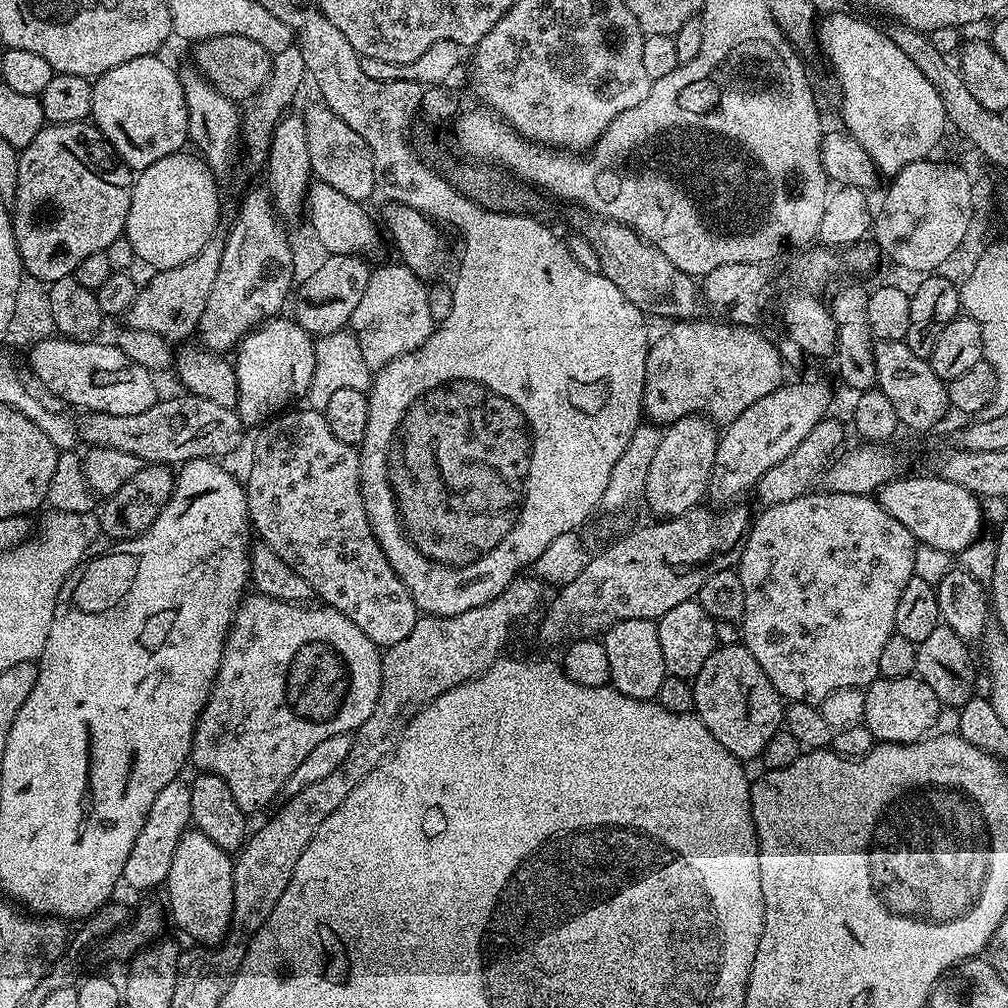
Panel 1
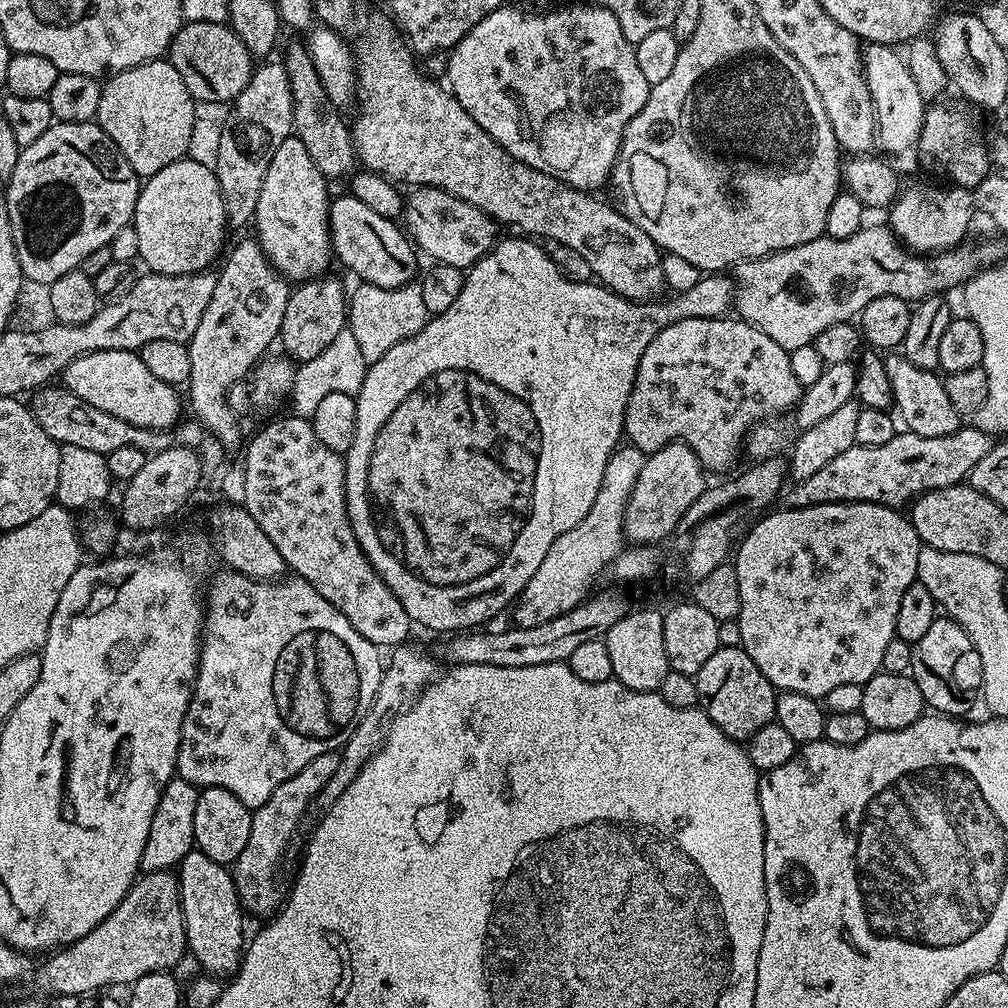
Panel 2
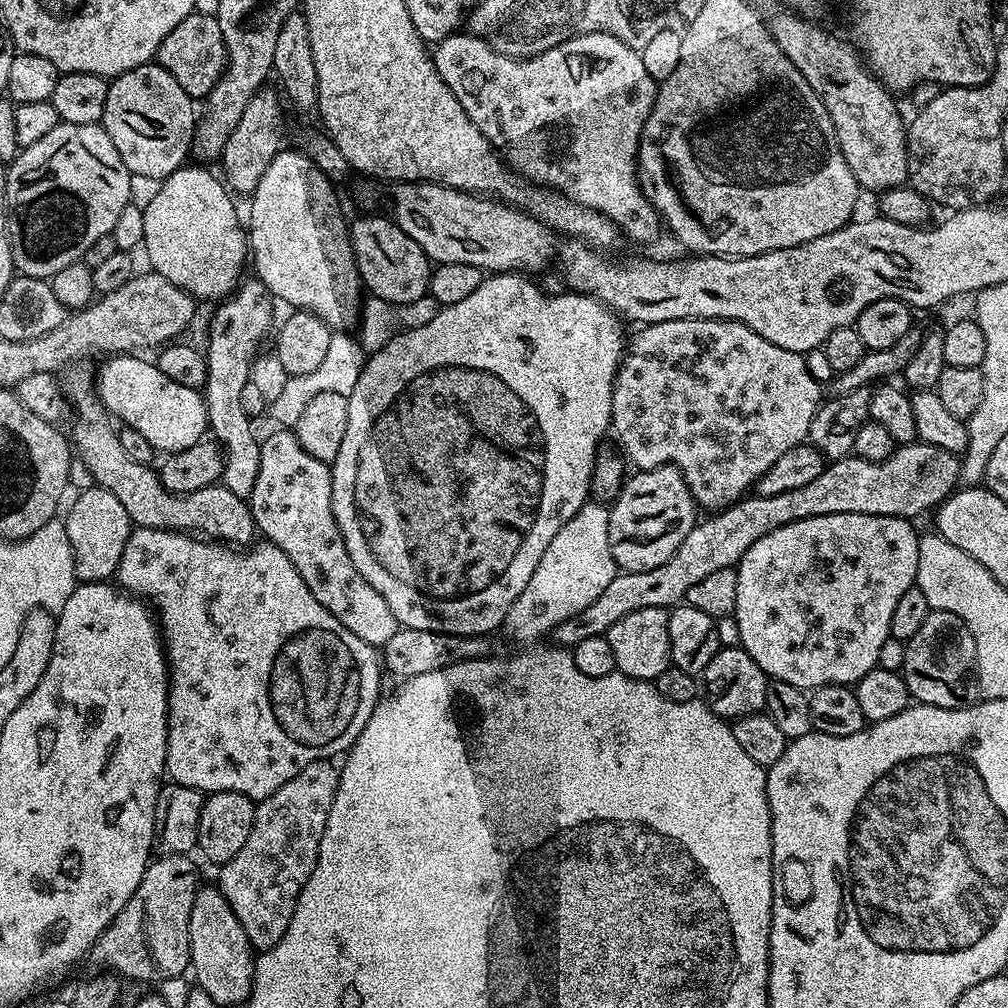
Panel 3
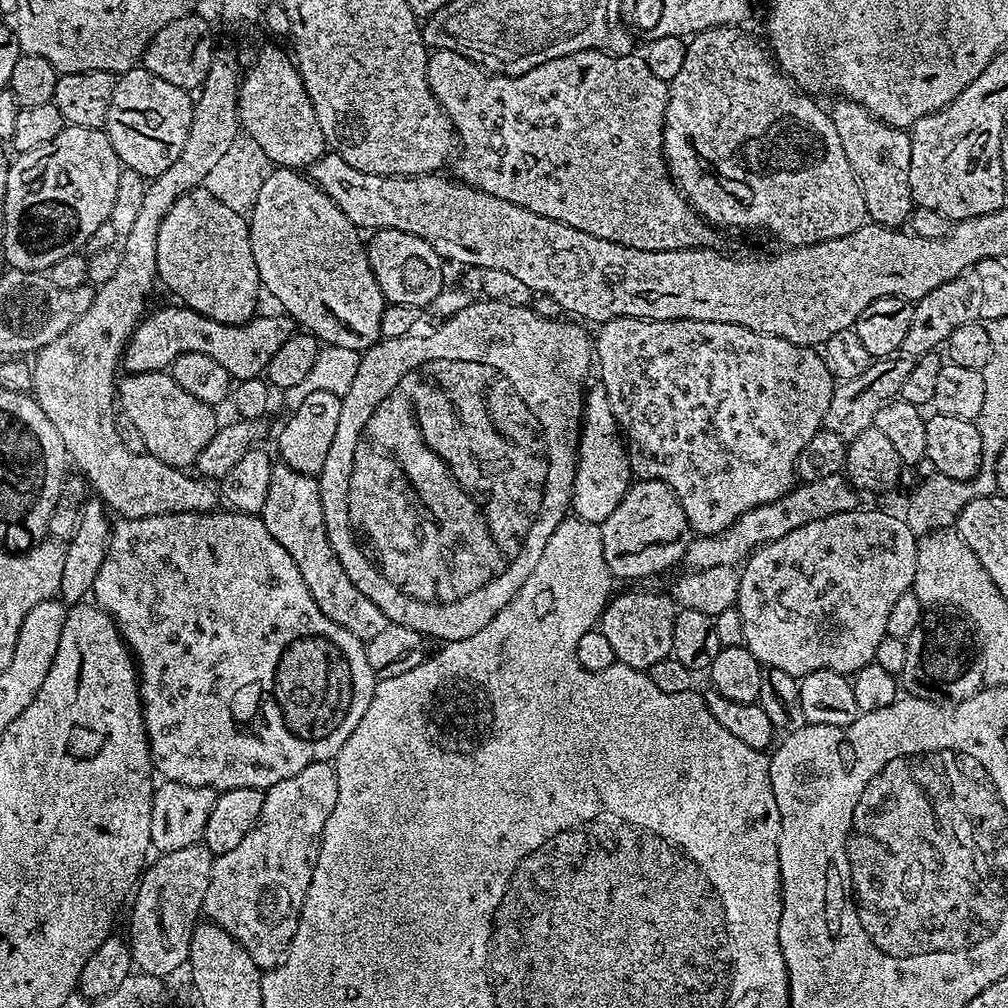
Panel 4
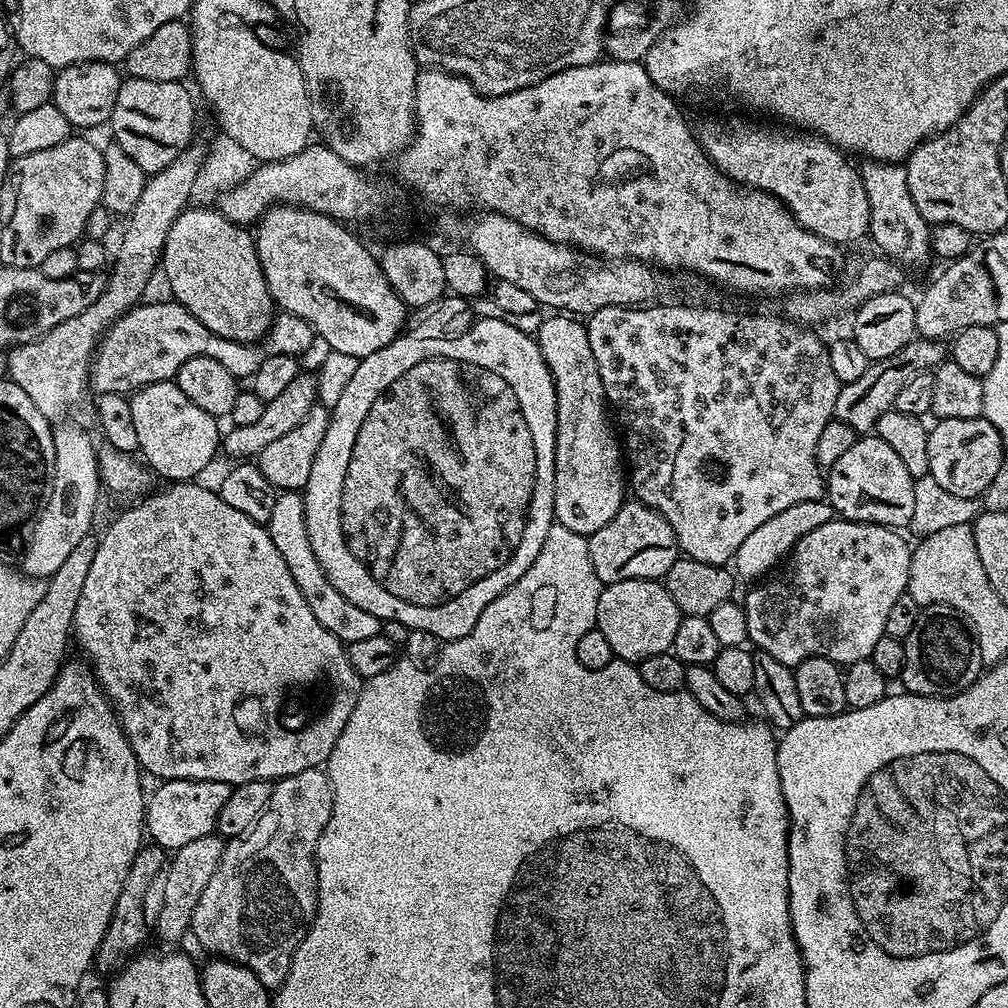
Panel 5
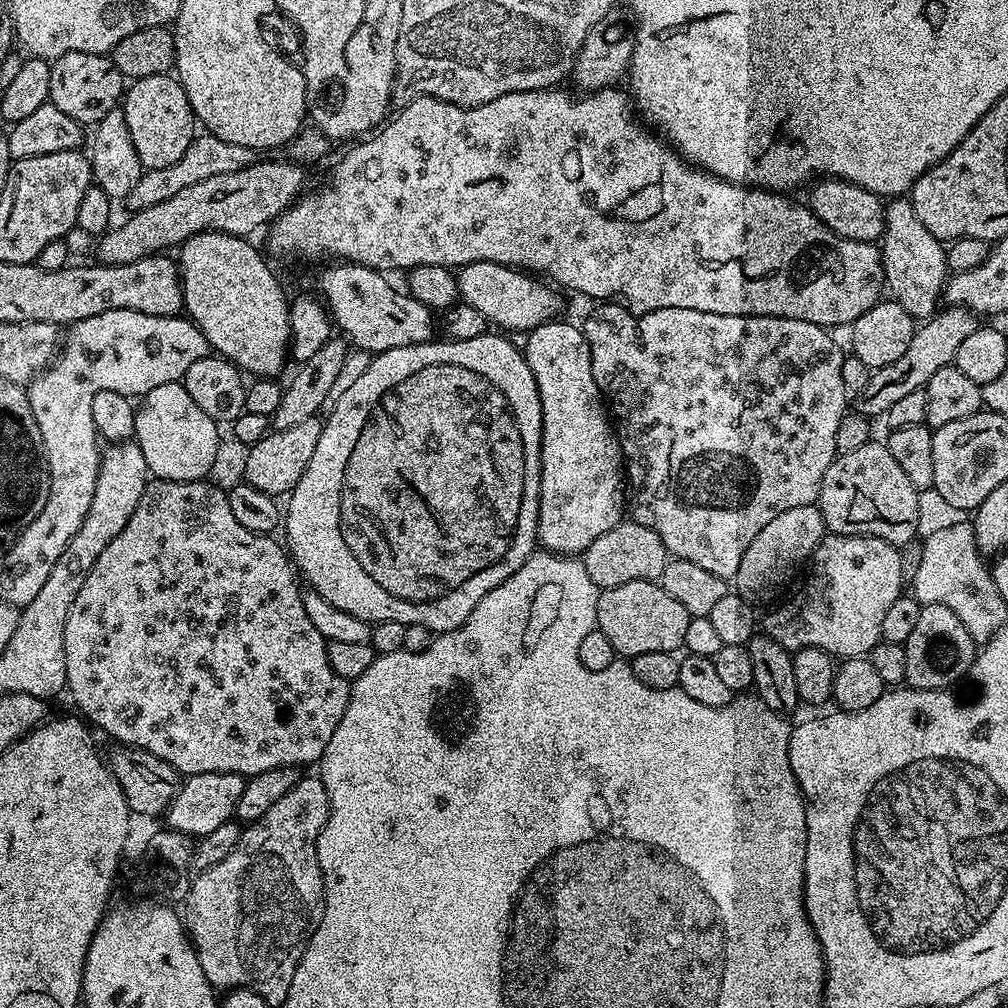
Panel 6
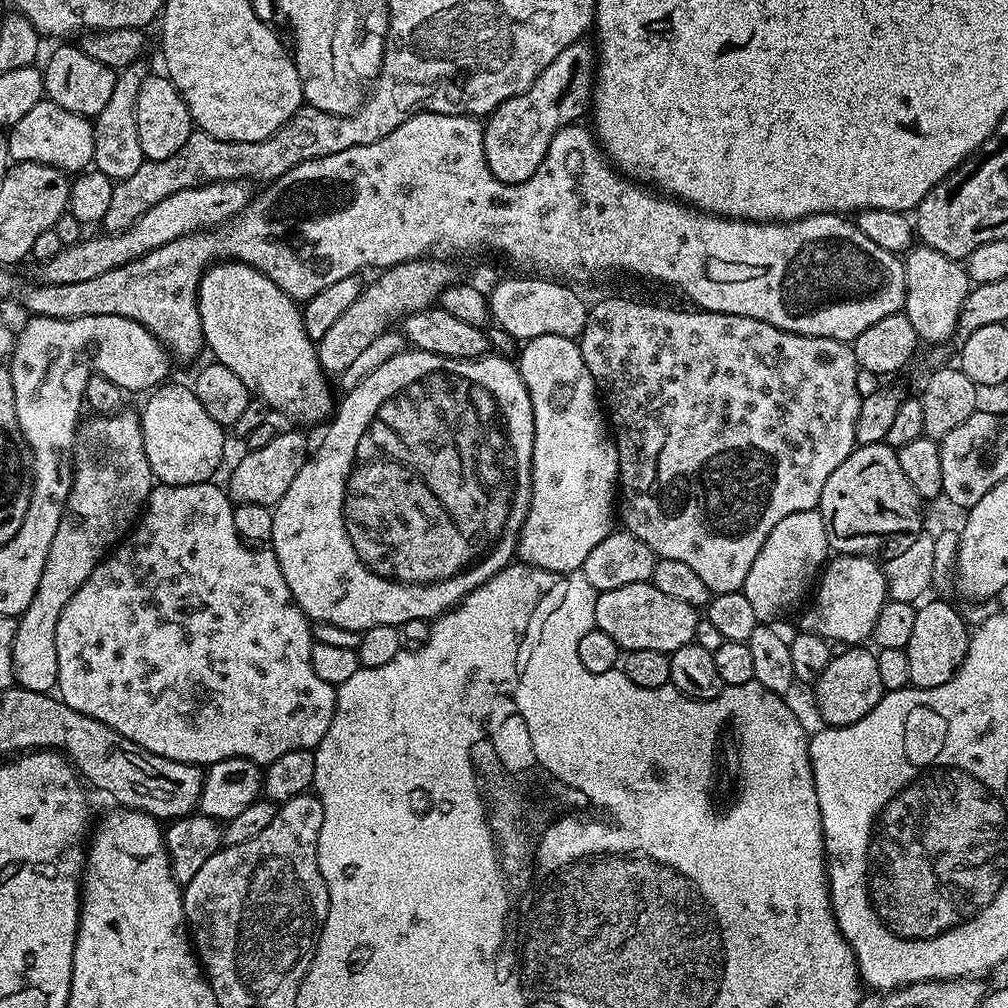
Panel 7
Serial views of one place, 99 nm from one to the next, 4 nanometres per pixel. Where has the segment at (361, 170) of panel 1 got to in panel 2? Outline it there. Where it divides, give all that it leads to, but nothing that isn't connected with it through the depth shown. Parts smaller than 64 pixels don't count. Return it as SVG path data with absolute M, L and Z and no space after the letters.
M303 42L289 44L282 63L290 80L292 94L293 135L302 142L314 166L318 167L325 178L334 180L342 176L351 175L357 165L356 151L352 142L352 133L346 120L338 114L337 105L330 102L321 78L314 68L307 45Z

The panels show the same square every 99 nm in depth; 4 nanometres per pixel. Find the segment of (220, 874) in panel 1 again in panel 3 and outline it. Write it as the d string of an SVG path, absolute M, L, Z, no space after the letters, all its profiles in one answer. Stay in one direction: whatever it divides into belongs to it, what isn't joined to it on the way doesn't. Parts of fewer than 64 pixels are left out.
M201 886L196 889L194 906L190 910L188 941L190 972L196 975L195 987L222 1006L243 1005L252 989L256 969L254 949L250 938L246 938L246 930L242 930L242 922L238 922L234 910L230 910L230 902L226 902L219 887Z

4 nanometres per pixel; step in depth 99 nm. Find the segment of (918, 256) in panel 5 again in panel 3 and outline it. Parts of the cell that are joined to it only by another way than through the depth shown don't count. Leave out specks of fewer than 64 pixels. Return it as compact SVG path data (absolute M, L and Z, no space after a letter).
M779 10L766 23L772 29L772 36L778 42L782 54L798 66L798 74L810 82L810 90L818 94L822 106L826 106L826 114L830 114L830 122L834 122L834 134L838 138L838 146L842 150L842 158L846 158L846 166L860 183L861 189L868 188L873 194L879 194L886 188L898 188L908 184L908 134L906 120L900 117L896 109L893 93L885 88L870 71L861 53L851 43L839 40L828 32L823 32L819 23L797 16L789 10Z

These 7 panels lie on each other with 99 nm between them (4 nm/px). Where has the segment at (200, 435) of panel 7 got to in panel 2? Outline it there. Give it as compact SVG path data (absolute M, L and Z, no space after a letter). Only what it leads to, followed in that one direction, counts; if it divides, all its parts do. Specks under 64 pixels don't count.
M102 350L74 358L64 368L62 384L78 394L82 402L90 402L90 406L98 406L98 410L114 418L122 418L122 422L130 422L130 426L168 430L181 419L181 393L179 396L173 385L161 382L155 374L150 374L135 351Z

